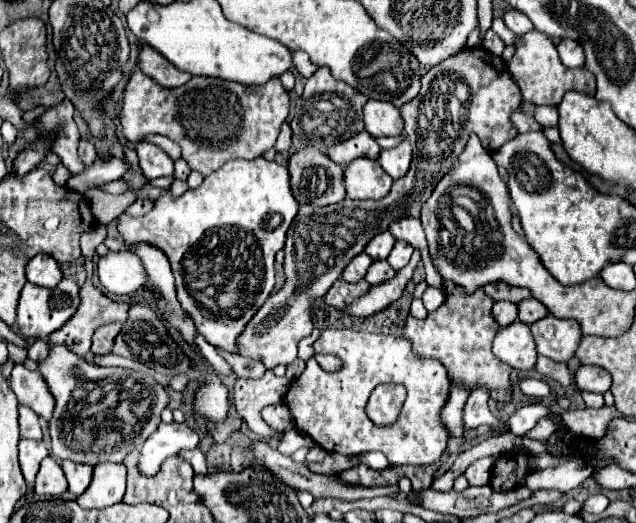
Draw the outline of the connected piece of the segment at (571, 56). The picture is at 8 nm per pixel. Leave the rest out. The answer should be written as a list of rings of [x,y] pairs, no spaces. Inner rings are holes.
[[[562,39],[558,43],[558,51],[560,51],[560,59],[564,65],[568,65],[568,67],[582,67],[584,65],[584,51],[578,41]]]

